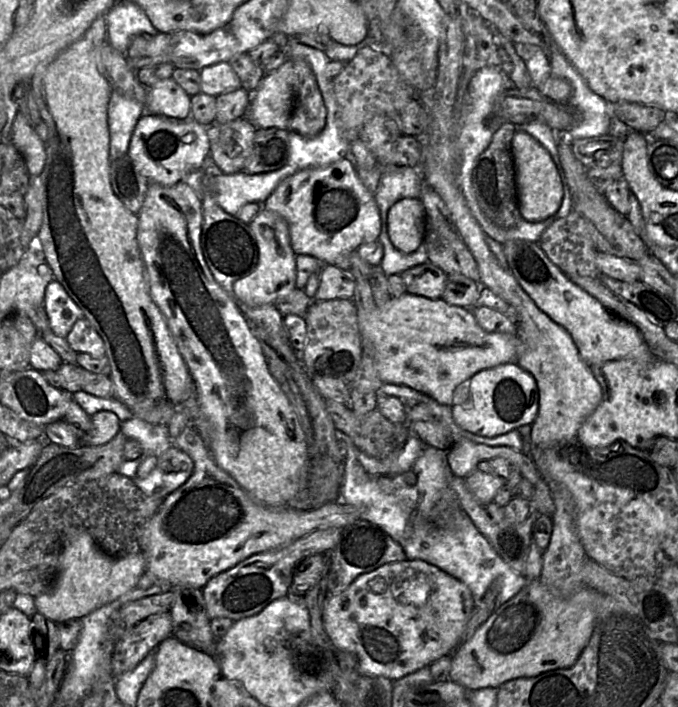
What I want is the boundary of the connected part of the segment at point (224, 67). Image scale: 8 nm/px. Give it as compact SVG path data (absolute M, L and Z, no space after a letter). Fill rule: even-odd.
M219 62L200 70L200 92L220 95L241 88L238 75L229 62Z

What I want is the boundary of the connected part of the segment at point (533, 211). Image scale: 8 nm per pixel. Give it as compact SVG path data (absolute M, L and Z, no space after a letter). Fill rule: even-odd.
M516 128L512 139L512 153L522 218L530 222L540 222L555 215L561 206L564 190L560 174L550 153L534 137L519 128Z

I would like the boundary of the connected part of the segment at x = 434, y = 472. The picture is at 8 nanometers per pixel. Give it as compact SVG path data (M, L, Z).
M337 430L338 438L346 443L347 454L342 466L342 502L360 510L360 519L379 526L401 545L407 559L423 560L433 564L464 583L476 602L485 595L490 585L498 580L500 592L497 607L513 598L527 583L493 549L487 538L462 509L456 492L451 487L453 473L448 464L447 451L434 448L411 434L400 453L395 457L376 459L360 451L350 438Z

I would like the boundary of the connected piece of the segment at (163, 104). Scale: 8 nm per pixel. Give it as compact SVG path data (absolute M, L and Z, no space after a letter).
M170 76L148 89L147 113L160 117L191 120L191 96Z

